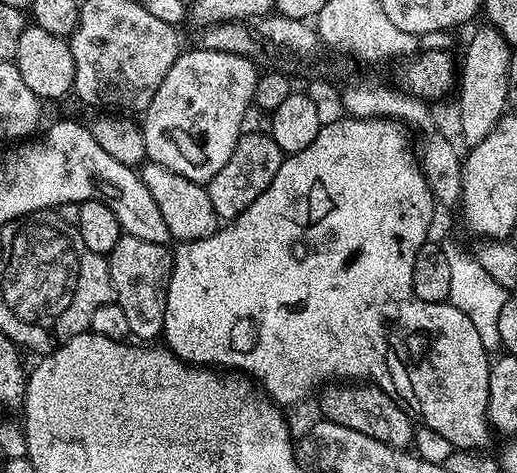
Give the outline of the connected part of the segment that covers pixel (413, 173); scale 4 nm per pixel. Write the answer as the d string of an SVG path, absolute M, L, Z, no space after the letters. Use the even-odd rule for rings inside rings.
M342 116L335 124L322 126L319 136L315 136L315 140L311 140L311 144L303 148L303 152L295 152L282 161L279 172L275 172L275 180L271 180L267 192L263 192L263 196L259 196L259 200L255 200L255 204L251 204L247 212L226 221L214 234L203 240L177 242L172 251L173 271L169 277L169 291L165 301L163 342L176 358L188 362L190 366L224 368L226 371L240 372L248 376L254 383L260 384L264 393L281 408L303 401L313 389L316 391L332 383L329 382L332 378L368 380L412 411L419 419L420 425L431 428L439 432L439 436L451 440L451 444L458 451L476 451L479 447L477 445L487 441L489 434L491 435L491 354L483 348L483 340L479 340L475 324L471 324L471 320L467 320L463 312L454 310L448 302L419 300L419 296L415 296L413 291L411 276L415 268L415 256L430 237L429 225L433 222L435 201L414 151L409 151L409 142L405 139L404 132L406 133L402 124L390 118L357 119Z

